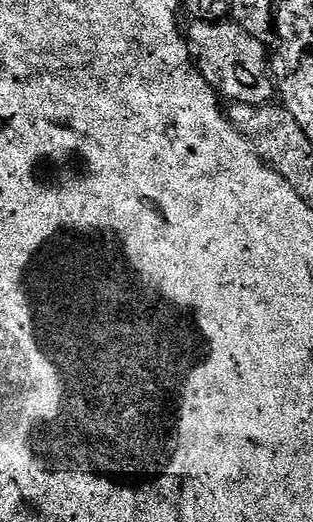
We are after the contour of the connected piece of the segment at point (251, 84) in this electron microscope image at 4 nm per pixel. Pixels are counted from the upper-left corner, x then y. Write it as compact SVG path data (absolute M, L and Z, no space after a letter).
M228 19L218 21L197 21L191 22L192 26L187 26L186 40L188 50L192 52L192 60L196 62L197 69L210 83L213 89L221 98L232 103L242 105L267 105L274 97L274 74L270 68L269 50L264 50L265 42L259 37L250 35L243 27L233 23Z

